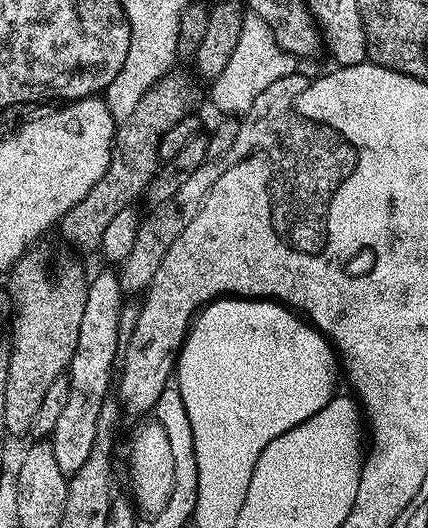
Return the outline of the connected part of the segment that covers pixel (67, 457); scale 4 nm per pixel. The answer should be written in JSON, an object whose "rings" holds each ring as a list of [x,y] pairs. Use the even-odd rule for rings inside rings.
{"rings":[[[111,271],[111,273],[98,273],[89,278],[90,286],[88,287],[88,299],[84,302],[84,316],[80,323],[80,339],[76,339],[76,351],[72,355],[72,359],[70,360],[70,368],[68,370],[68,376],[70,378],[70,390],[68,391],[68,403],[64,406],[63,413],[60,414],[60,419],[56,419],[56,427],[54,428],[53,433],[50,434],[48,440],[50,446],[52,447],[52,451],[56,455],[56,467],[60,467],[60,471],[67,475],[72,475],[76,471],[80,471],[80,467],[83,463],[85,463],[88,459],[88,454],[92,451],[92,443],[96,443],[96,419],[100,419],[100,407],[106,400],[111,396],[112,393],[112,377],[110,381],[110,372],[115,372],[116,369],[116,359],[114,363],[114,356],[119,356],[120,346],[118,344],[118,332],[120,331],[120,311],[122,310],[122,306],[124,304],[124,294],[122,292],[122,288],[120,287],[120,283],[118,282],[118,274],[117,272]]]}

